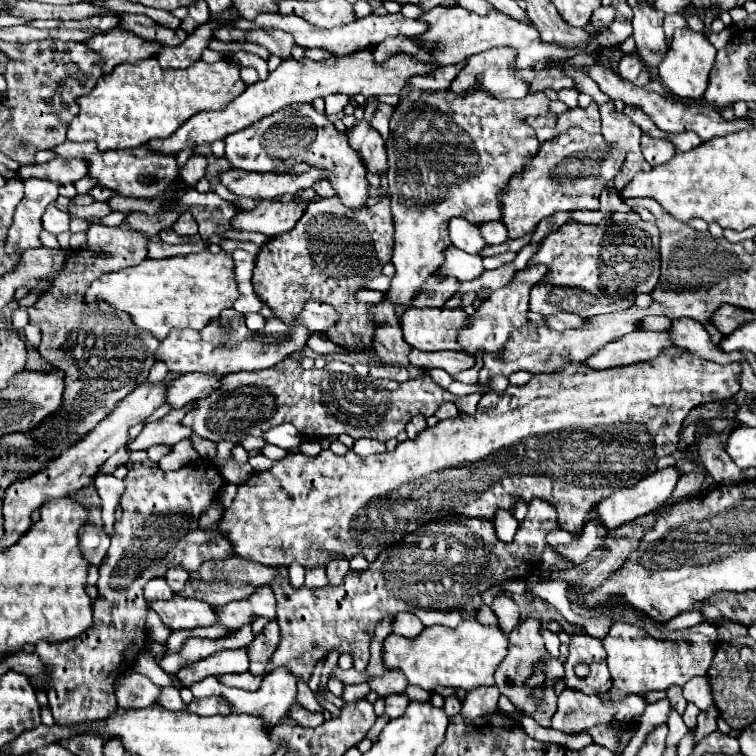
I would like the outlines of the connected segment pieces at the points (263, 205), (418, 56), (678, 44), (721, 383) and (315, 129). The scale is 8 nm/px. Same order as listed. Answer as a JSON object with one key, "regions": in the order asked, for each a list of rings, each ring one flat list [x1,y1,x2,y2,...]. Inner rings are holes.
{"regions":[[[259,202,249,212,239,212,235,220,231,220,233,230,237,232,261,232,269,238,291,230,301,218,307,204,303,202]],[[437,6,425,14,421,14,418,20,427,24,427,30,419,36,397,36,397,38,387,38,381,44,371,46,371,54,375,58,375,62,383,62,389,56,395,54,407,54,407,56,415,56,415,60,423,62,423,64,435,64,435,66,447,66,447,64,457,64,461,60,465,60,467,56,485,52,489,48,497,48,497,46,509,46,515,48,517,58,515,58,515,70,523,70,523,68,531,68,537,62,561,62,567,56,573,56,573,52,557,48,553,44,543,44,539,38,539,32,533,26,527,26,523,22,517,22,501,12,489,12,487,16,477,16,461,6],[419,42,427,42,433,44,433,50,425,50,419,46]],[[689,28,675,32,671,38,669,52,659,66,659,76,663,80,663,86,667,86,669,92,681,100,699,102,707,88,707,78,709,78,709,70,713,68,713,62,715,62,715,52,717,50,713,48,713,44,707,40,705,34,693,32]],[[659,354,655,360,647,360,647,362,639,362,639,364,629,364,623,368,609,368,609,370,591,370,585,364,569,364,563,370,545,376,533,376,531,382,527,386,509,386,509,390,505,392,489,392,481,398,479,408,475,412,475,416,465,416,461,414,455,420,443,420,433,428,425,428,415,440,405,440,399,442,397,448,393,452,383,452,383,454,375,454,375,456,367,456,361,458,357,456,353,450,349,450,345,456,335,456,331,450,321,450,319,456,309,458,303,454,289,454,285,456,285,460,275,462,271,466,271,470,265,472,255,472,255,476,251,476,247,482,239,484,239,490,231,502,229,508,225,508,221,520,217,522,217,528,221,532,223,538,227,538,231,542,231,550,235,556,243,558,243,560,253,560,265,566,291,566,293,562,299,562,305,570,315,568,319,564,327,566,333,558,345,558,351,560,355,554,363,554,367,562,375,560,375,554,379,554,385,546,385,542,391,540,393,532,399,532,401,536,407,534,407,526,417,522,423,522,423,512,431,510,431,512,451,512,451,514,463,514,463,516,485,516,485,518,493,518,497,508,505,508,513,512,513,498,521,496,527,502,531,502,531,498,539,496,543,500,551,500,551,504,557,506,559,512,559,524,563,530,567,532,575,532,583,526,583,520,587,516,587,512,591,512,591,508,595,504,599,504,599,500,607,498,611,492,619,490,619,488,629,488,631,484,637,484,639,480,643,480,645,476,649,476,651,472,657,470,657,460,661,456,673,454,673,450,677,448,677,434,681,430,681,424,685,420,685,416,689,414,691,408,699,406,699,404,711,404,711,402,721,402,727,400,731,396,735,396,741,386,739,386,739,374,741,374,741,366,737,362,721,366,715,362,707,362,699,356,693,354,685,354,685,356,665,356]],[[291,104,291,108,283,108,283,112,275,112,243,132,225,136,225,160,231,168,251,172,289,172,293,164,309,162,329,170,328,180,345,206,361,208,367,200,369,182,365,178,365,166,359,162,357,152,347,144,347,134,339,132,313,104]]]}

